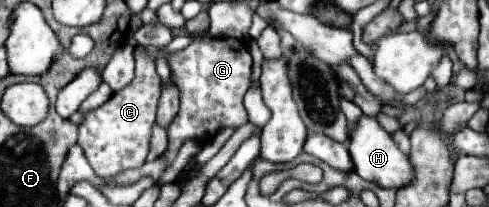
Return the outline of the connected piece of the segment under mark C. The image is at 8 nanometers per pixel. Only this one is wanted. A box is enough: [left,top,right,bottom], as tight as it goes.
[79,51,161,179]

